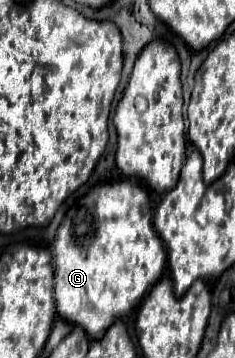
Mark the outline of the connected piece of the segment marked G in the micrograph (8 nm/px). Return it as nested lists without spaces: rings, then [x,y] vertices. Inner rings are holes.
[[[122,179],[116,183],[102,183],[82,199],[82,205],[84,209],[74,209],[62,219],[54,241],[56,311],[64,321],[82,327],[90,339],[102,339],[106,329],[142,303],[150,287],[162,277],[166,267],[166,247],[152,227],[148,191],[136,181]]]

